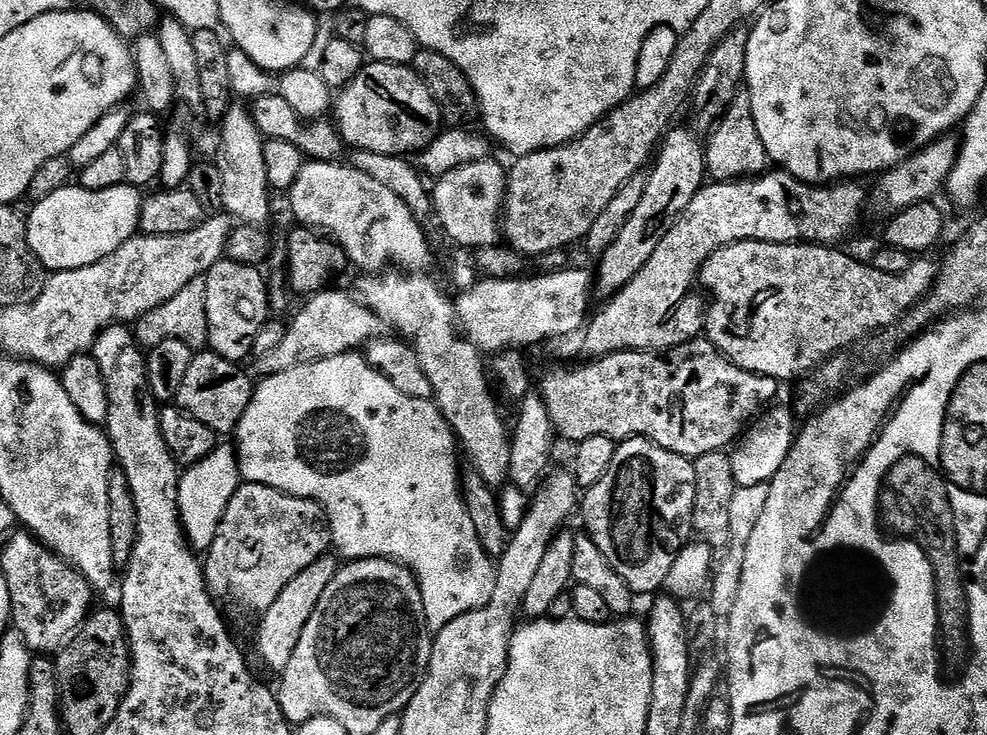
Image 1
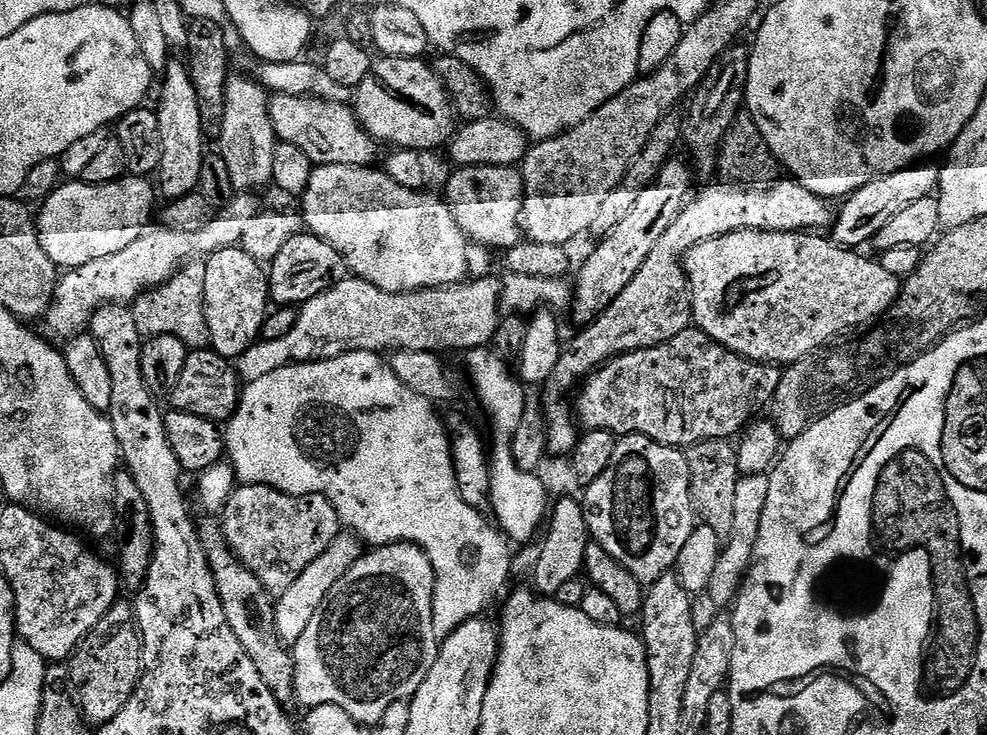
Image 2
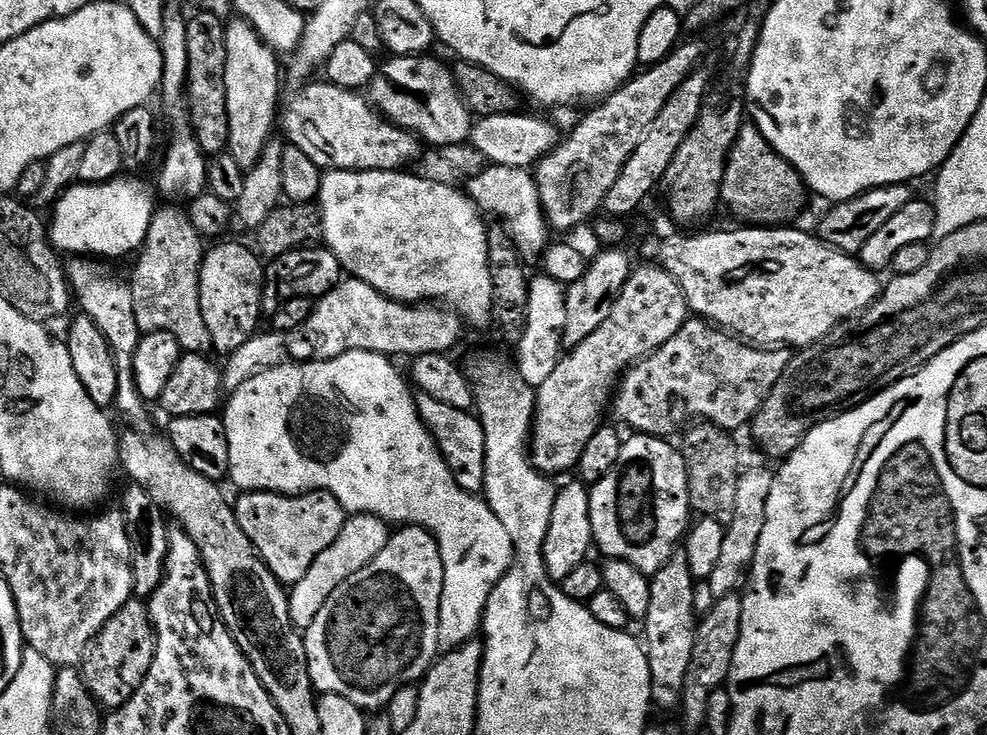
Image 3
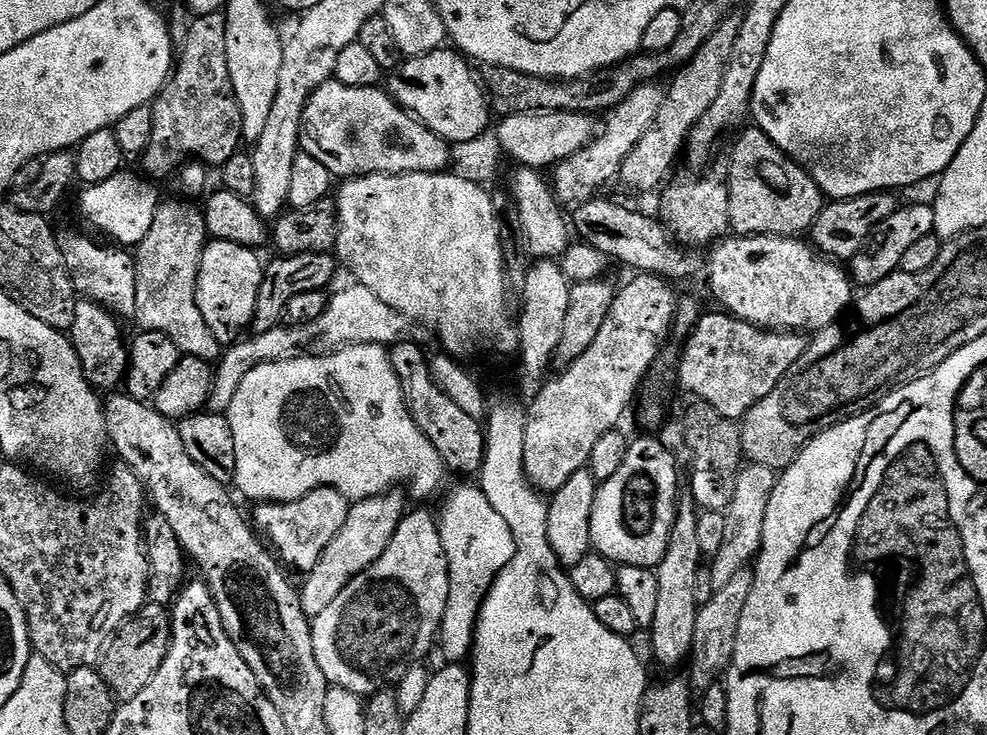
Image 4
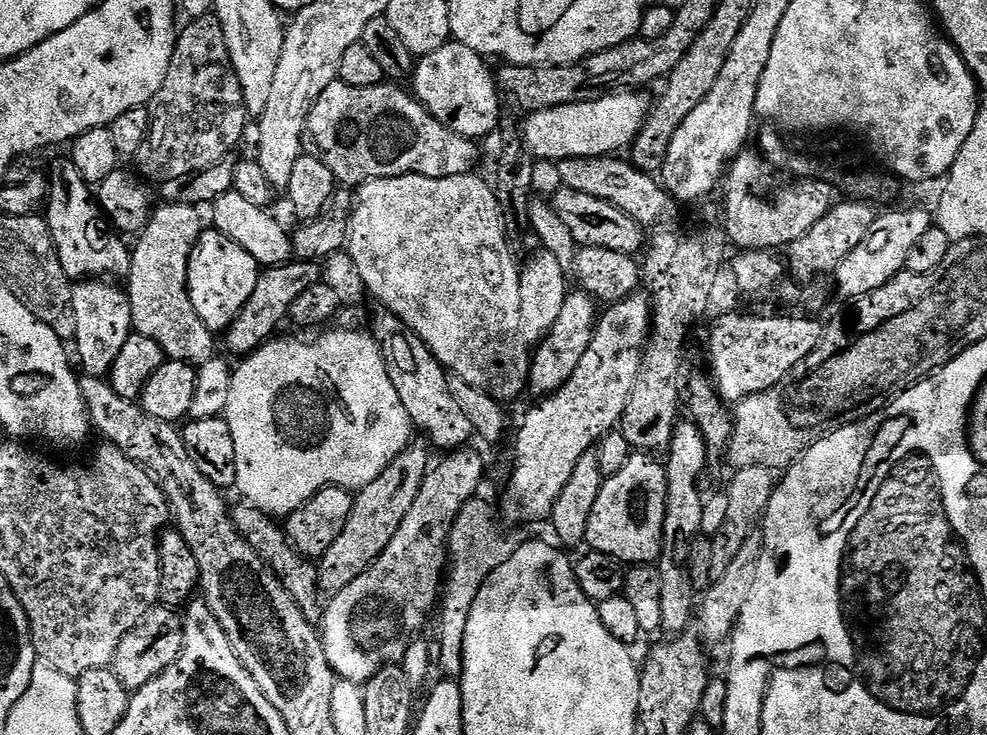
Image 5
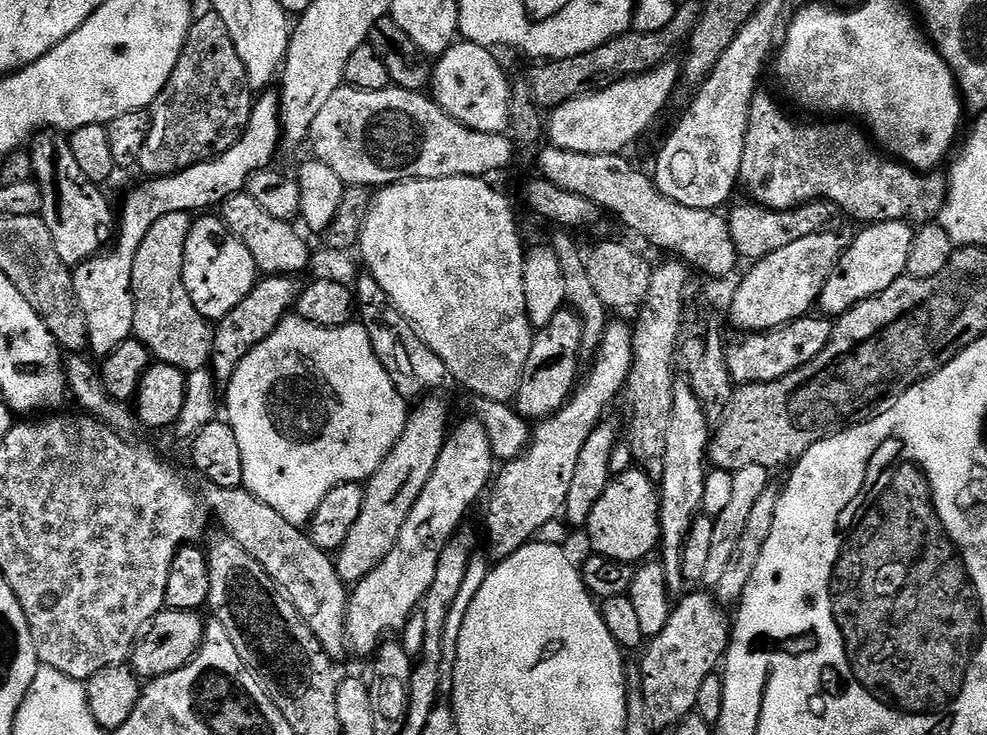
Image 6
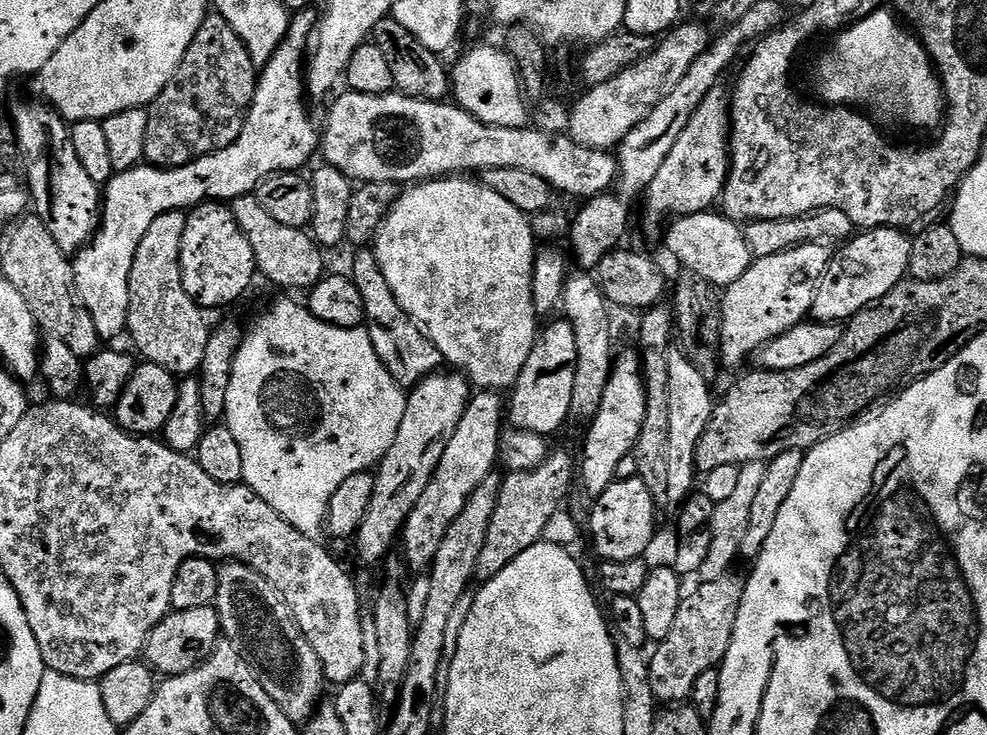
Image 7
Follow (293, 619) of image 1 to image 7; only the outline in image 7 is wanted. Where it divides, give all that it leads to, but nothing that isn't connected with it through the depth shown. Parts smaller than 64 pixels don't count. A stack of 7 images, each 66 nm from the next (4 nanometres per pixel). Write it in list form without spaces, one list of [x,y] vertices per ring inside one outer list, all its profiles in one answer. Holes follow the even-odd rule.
[[[437,370],[407,393],[406,414],[402,414],[402,426],[391,444],[390,450],[380,459],[374,475],[374,498],[370,498],[370,510],[362,518],[354,537],[356,552],[368,564],[385,559],[397,547],[404,531],[404,524],[410,518],[418,498],[430,486],[442,454],[466,414],[466,406],[474,395],[473,385],[467,376],[455,370]],[[448,371],[448,372],[444,372]],[[392,548],[392,549],[391,549]]]

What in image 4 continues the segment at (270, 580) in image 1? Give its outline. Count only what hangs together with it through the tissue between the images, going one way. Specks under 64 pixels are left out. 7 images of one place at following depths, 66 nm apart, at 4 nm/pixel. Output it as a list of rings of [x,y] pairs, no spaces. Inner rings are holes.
[[[315,488],[302,498],[285,504],[255,505],[256,513],[250,516],[255,531],[274,549],[275,555],[289,569],[297,568],[300,574],[306,574],[322,558],[322,550],[334,542],[338,530],[346,523],[346,514],[350,507],[349,497],[336,488]]]

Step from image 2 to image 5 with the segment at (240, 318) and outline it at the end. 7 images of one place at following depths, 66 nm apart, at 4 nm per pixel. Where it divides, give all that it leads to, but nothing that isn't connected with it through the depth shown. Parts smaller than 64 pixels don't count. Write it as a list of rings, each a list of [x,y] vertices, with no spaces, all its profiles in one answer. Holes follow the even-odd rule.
[[[209,227],[201,234],[190,254],[188,293],[194,310],[198,310],[198,318],[202,318],[211,332],[223,334],[228,331],[242,306],[250,302],[250,294],[254,294],[254,286],[258,286],[261,271],[260,265],[238,246],[238,242],[226,238],[218,229]]]

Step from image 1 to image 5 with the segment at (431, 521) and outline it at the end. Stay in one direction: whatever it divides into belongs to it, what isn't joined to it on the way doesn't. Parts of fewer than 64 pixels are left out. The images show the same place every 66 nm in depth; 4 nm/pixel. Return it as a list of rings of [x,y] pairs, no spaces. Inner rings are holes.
[[[367,331],[364,332],[328,332],[317,340],[280,340],[273,338],[262,345],[257,352],[239,361],[238,367],[232,373],[230,386],[230,402],[226,406],[223,419],[230,426],[230,434],[234,434],[234,454],[238,454],[238,478],[235,491],[241,492],[247,503],[253,504],[264,512],[276,518],[287,518],[297,512],[305,502],[315,494],[322,491],[325,486],[363,486],[374,482],[402,450],[413,443],[414,429],[410,414],[406,414],[406,406],[398,398],[398,390],[394,390],[394,382],[390,382],[390,374],[384,365],[384,356],[380,352],[380,345]],[[473,498],[452,523],[450,577],[442,596],[442,608],[444,604],[444,664],[448,668],[459,669],[461,667],[466,620],[468,611],[474,606],[474,598],[478,594],[478,590],[488,579],[488,575],[514,551],[513,545],[508,545],[508,540],[504,537],[503,530],[500,529],[501,521],[498,516],[497,520],[495,514],[480,501],[480,498]]]

